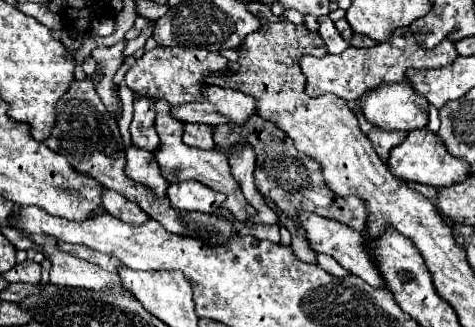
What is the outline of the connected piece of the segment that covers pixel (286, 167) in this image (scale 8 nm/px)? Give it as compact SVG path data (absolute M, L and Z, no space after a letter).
M251 115L251 119L247 119L247 123L225 123L223 127L213 127L213 139L215 145L227 149L233 143L251 143L255 147L257 153L257 169L255 169L255 185L259 189L259 193L265 199L271 199L287 217L297 221L297 213L299 211L311 211L317 213L321 217L345 223L347 227L353 227L355 231L363 233L365 231L365 205L359 197L345 197L339 199L335 197L331 191L327 193L327 185L323 181L321 175L321 167L305 157L303 153L299 155L299 151L295 149L295 145L291 143L291 139L279 131L273 123L261 119L259 115Z

